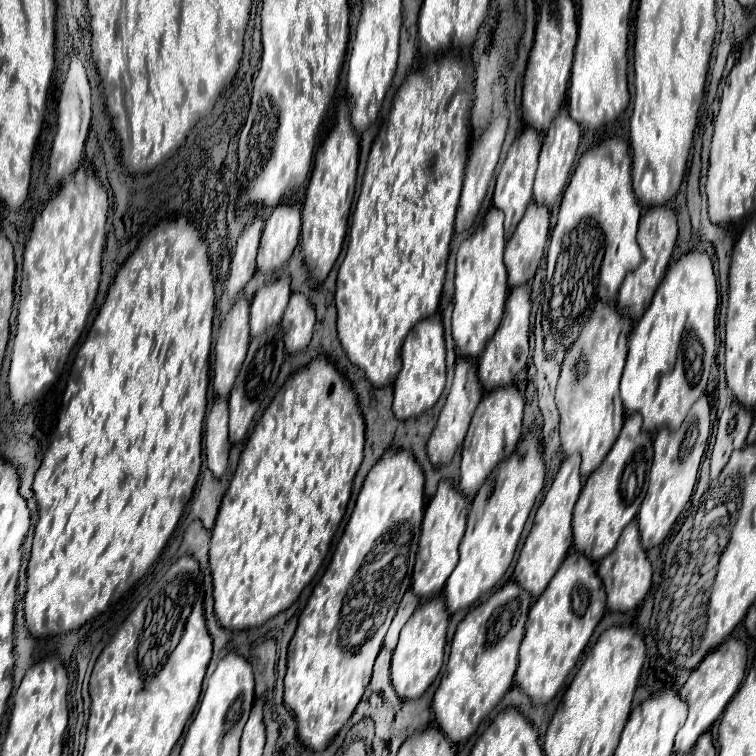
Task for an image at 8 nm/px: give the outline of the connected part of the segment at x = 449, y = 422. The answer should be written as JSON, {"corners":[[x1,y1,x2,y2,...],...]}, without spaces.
{"corners":[[459,358,457,366,455,366,455,380,453,380,453,386,449,390,447,402,445,402,441,416,437,420,437,426,433,428,431,438,427,442,427,452,429,452,429,458,435,466,447,466,453,460,455,452,461,450,471,416,473,416,481,398,483,398,483,392,481,392,481,384,477,380,477,364,471,364,469,360]]}

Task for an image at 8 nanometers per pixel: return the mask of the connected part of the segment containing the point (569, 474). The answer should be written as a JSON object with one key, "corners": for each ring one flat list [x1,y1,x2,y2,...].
{"corners":[[579,454,567,456,555,476,555,482,551,486,551,490,547,492,543,504,539,506,537,514,535,514,535,524,533,530,529,532,517,566,515,566,515,580,517,584,527,590,531,596,541,596,543,588,547,588,547,584,551,582,551,576,555,576,555,572,559,570,559,564,565,560,565,556,571,550,573,544,573,532,571,532,571,514,573,514,573,506,581,494,581,476,579,476]]}

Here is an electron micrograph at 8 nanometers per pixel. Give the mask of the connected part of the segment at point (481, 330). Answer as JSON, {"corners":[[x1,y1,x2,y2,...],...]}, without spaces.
{"corners":[[491,208,479,226,457,252,457,276,455,276,455,308,453,308,453,338,457,354,463,358,477,360,487,346,485,342,495,334,503,306,509,294,507,270,503,264,505,234,503,234,503,212]]}

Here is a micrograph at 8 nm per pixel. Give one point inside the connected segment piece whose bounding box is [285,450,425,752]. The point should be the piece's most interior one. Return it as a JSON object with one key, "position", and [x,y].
{"position":[331,656]}

